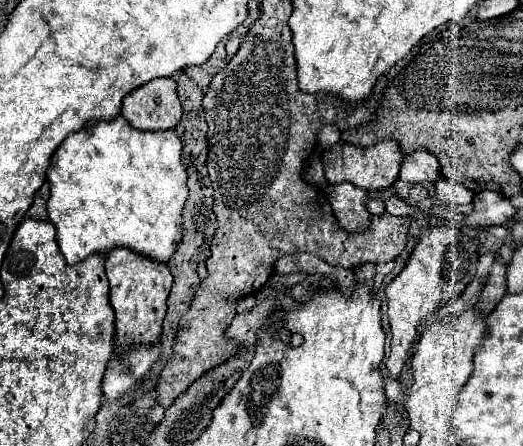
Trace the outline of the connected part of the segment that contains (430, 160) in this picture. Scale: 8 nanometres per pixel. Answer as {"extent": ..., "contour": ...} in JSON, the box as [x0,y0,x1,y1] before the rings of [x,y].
{"extent":[399,150,439,184],"contour":[[[415,150],[413,154],[405,154],[399,178],[411,184],[435,182],[439,178],[439,162],[429,150]]]}

